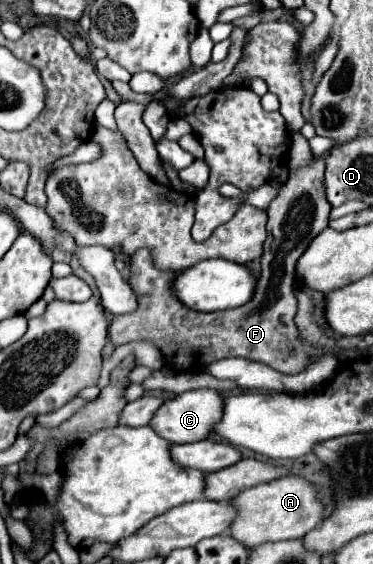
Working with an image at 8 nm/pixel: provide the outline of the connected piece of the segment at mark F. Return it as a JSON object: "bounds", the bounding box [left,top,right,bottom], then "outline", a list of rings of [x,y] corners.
{"bounds":[108,159,330,373],"outline":[[[314,159],[292,171],[288,179],[282,183],[278,195],[272,199],[268,205],[268,239],[264,245],[264,255],[262,255],[262,271],[260,271],[260,281],[256,285],[254,297],[244,303],[242,307],[228,309],[228,311],[214,311],[214,313],[198,313],[192,311],[184,305],[180,305],[172,293],[170,293],[170,281],[174,279],[176,273],[172,271],[158,271],[152,267],[152,257],[148,249],[138,249],[130,257],[130,287],[134,289],[134,295],[138,299],[138,307],[132,313],[124,315],[114,315],[108,327],[108,339],[114,345],[124,345],[130,341],[150,341],[158,347],[162,353],[166,365],[174,369],[176,373],[200,373],[204,371],[210,363],[226,359],[226,357],[246,357],[250,361],[264,363],[274,369],[282,369],[282,373],[298,373],[306,367],[306,363],[318,355],[316,349],[306,345],[296,331],[294,317],[296,317],[296,295],[292,289],[292,273],[298,257],[304,253],[308,243],[328,227],[328,213],[330,213],[330,203],[326,201],[326,189],[324,189],[324,167],[326,165],[314,165]]]}

